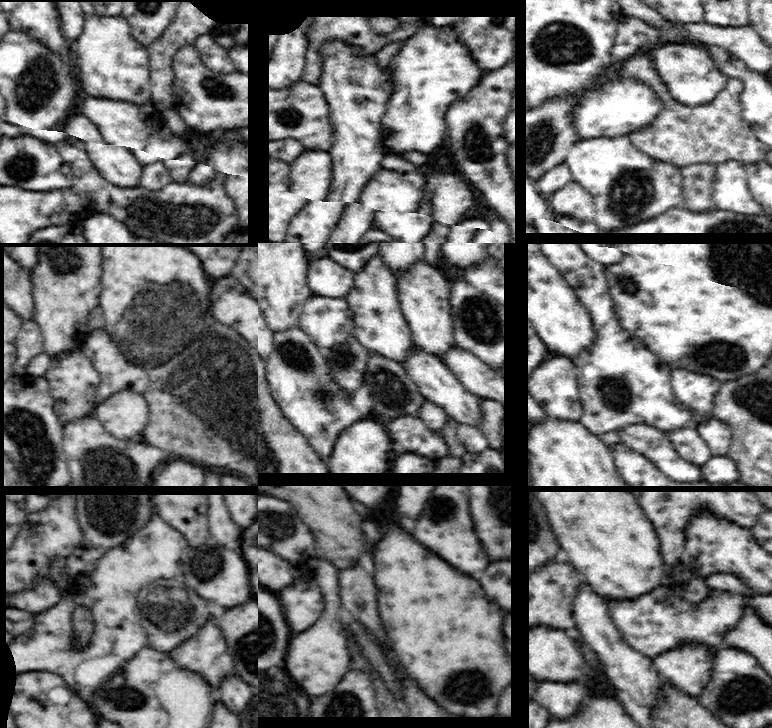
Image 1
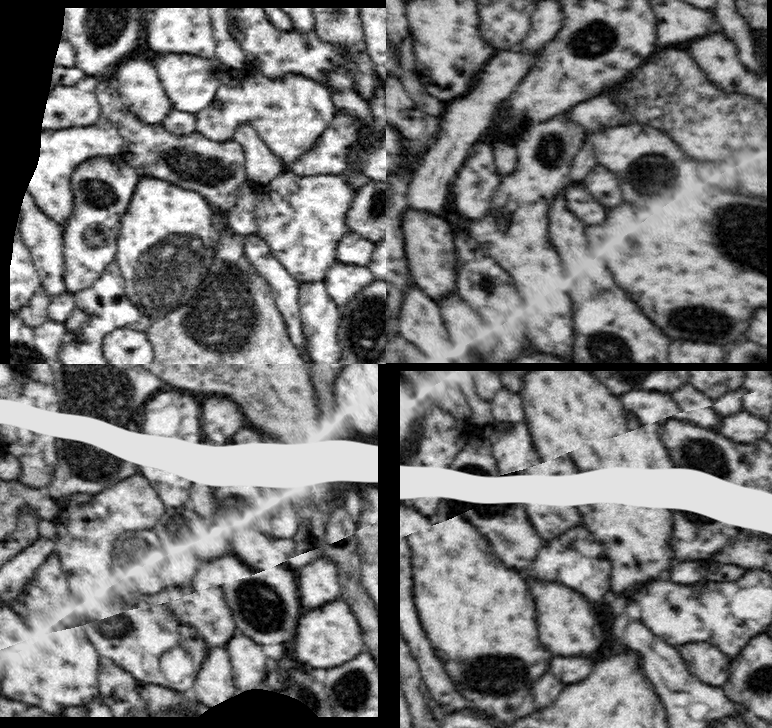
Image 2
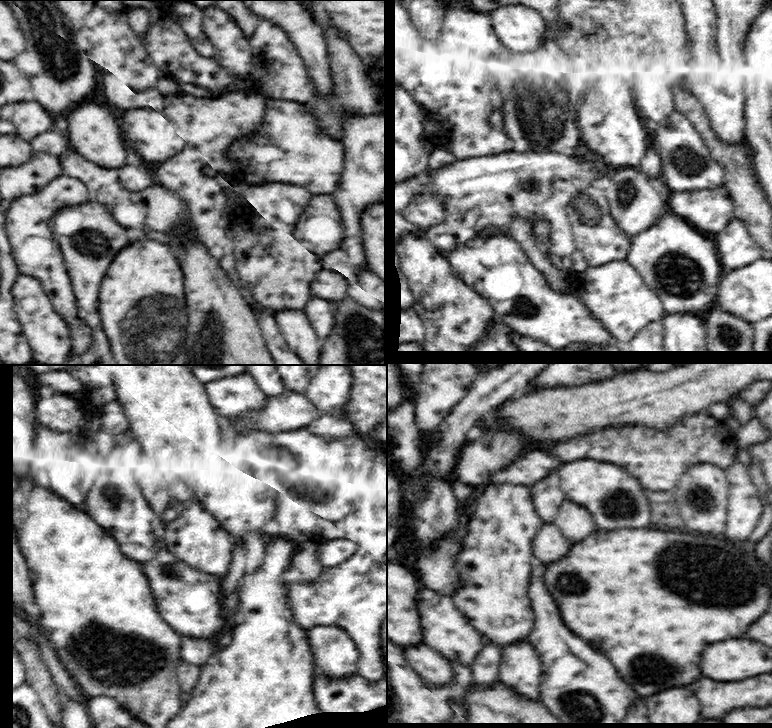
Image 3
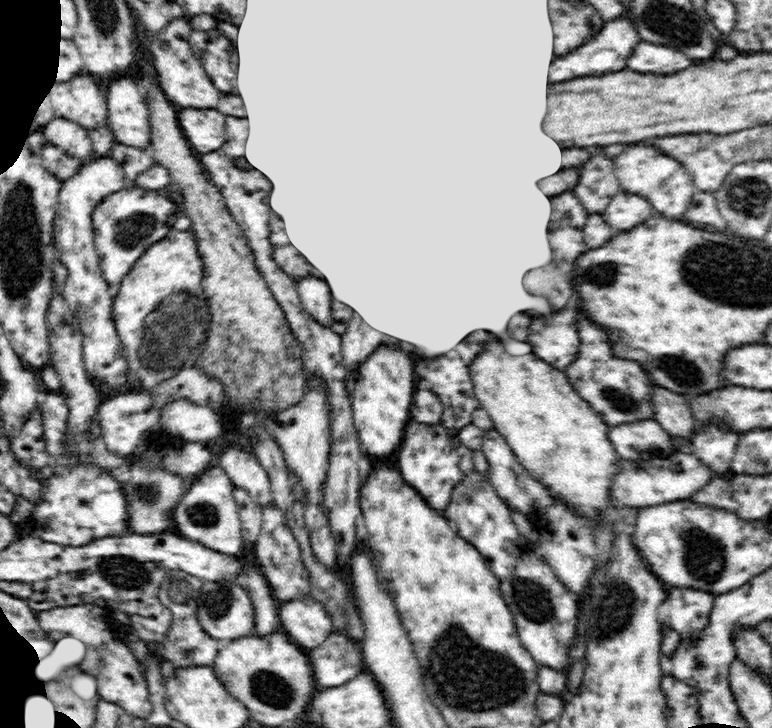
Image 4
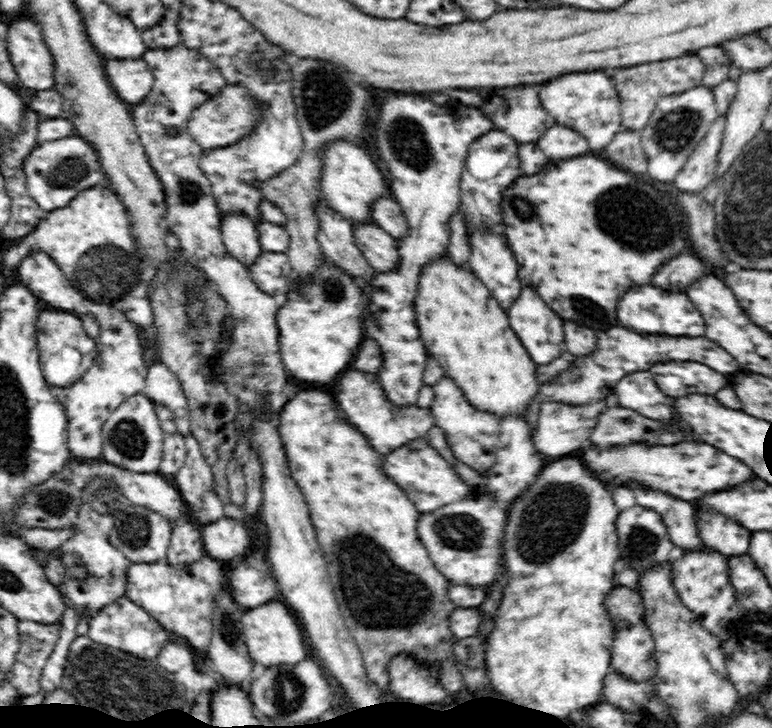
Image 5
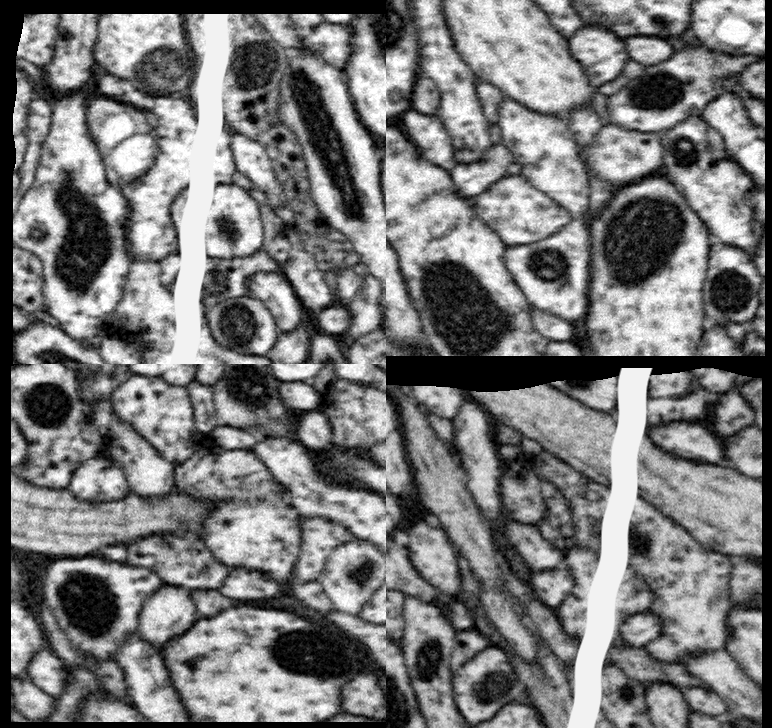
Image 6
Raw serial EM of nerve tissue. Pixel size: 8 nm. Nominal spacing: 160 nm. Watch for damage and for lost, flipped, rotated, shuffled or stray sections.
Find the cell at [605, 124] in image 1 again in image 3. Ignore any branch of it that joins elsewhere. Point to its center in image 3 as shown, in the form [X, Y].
[539, 464]

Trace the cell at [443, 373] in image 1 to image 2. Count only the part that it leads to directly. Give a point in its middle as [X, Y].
[420, 320]

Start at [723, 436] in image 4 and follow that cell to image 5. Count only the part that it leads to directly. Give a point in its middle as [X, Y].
[639, 393]

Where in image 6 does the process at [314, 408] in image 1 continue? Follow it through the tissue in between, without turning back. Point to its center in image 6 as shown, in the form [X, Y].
[669, 711]

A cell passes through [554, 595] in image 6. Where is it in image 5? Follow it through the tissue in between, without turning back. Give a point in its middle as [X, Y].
[130, 79]

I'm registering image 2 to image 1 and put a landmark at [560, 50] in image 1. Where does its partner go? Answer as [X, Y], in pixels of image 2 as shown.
[593, 41]

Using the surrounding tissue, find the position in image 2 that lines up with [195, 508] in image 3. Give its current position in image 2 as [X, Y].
[575, 518]

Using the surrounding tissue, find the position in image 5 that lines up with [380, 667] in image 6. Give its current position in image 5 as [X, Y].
[668, 239]

